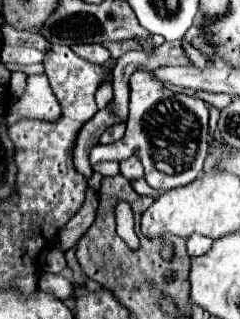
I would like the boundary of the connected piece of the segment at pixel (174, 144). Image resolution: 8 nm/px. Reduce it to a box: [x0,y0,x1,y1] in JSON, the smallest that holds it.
[90,69,208,191]

